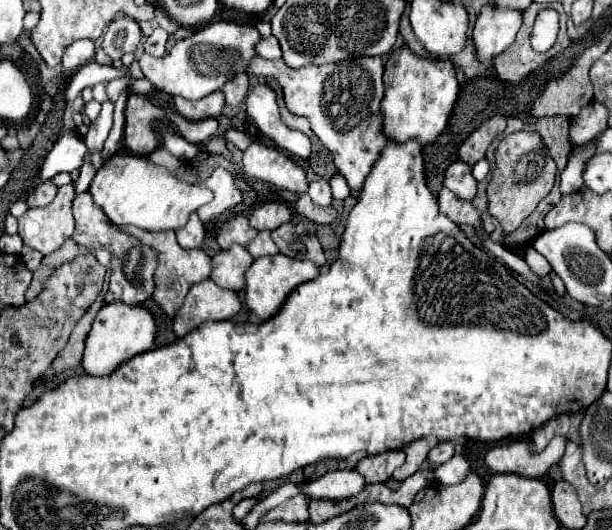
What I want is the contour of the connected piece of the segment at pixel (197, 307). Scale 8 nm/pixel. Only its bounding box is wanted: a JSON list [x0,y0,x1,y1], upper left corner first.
[174,280,242,338]

